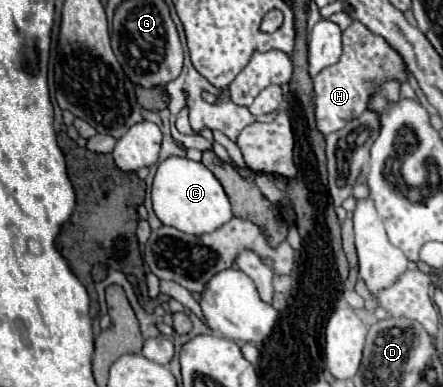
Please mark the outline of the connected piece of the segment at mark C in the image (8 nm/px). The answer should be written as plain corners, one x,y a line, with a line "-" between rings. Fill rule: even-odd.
169,157
159,163
151,187
151,199
153,211
163,225
191,235
213,233
233,217
229,197
217,177
203,163
191,161
187,157

